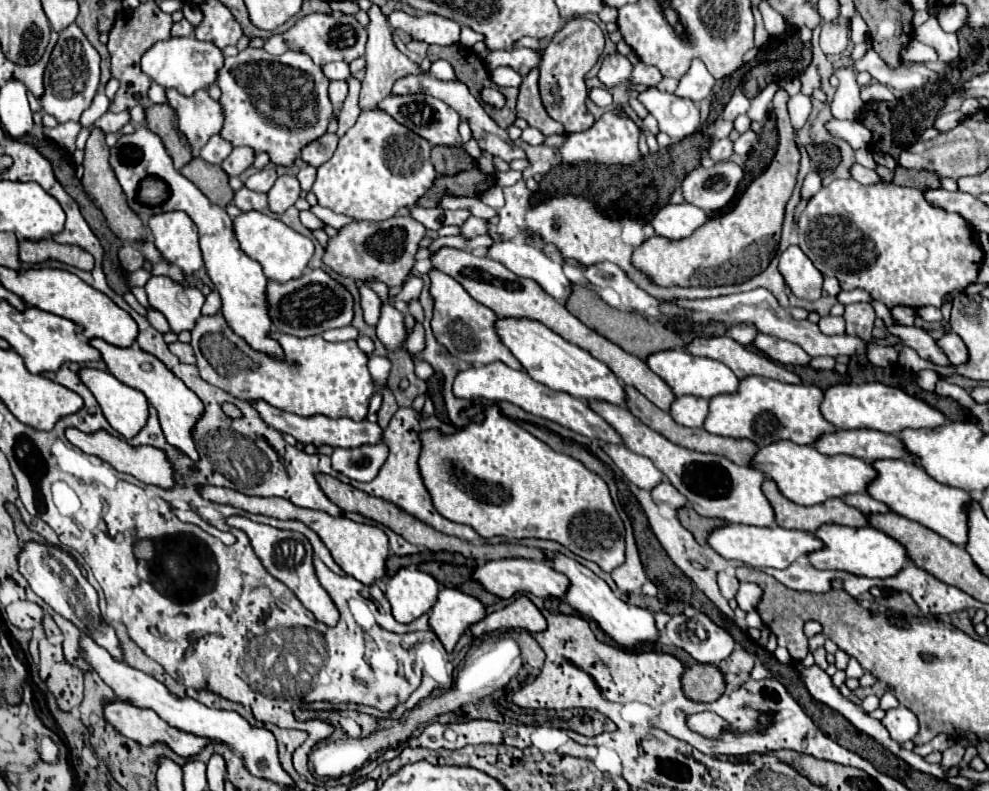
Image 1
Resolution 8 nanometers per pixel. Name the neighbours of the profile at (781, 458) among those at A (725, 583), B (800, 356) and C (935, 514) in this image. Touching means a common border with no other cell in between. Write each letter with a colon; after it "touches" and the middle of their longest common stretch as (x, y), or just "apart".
A: apart
B: apart
C: touches (874, 478)

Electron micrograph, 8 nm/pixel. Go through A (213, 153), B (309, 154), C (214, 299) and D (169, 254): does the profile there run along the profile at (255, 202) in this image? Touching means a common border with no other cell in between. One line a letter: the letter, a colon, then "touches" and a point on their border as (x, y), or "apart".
A: apart
B: apart
C: apart
D: apart

